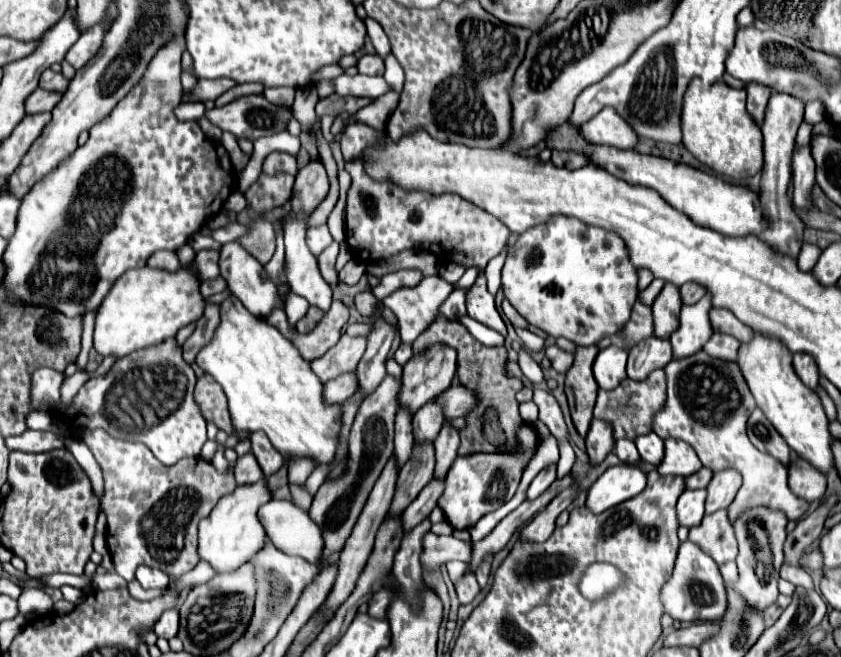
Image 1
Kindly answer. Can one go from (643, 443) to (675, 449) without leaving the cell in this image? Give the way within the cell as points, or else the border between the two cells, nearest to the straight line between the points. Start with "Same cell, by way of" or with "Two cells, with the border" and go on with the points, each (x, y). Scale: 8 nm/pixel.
Two cells, with the border (656, 465), (658, 465), (662, 461), (662, 458), (664, 457), (664, 441)

